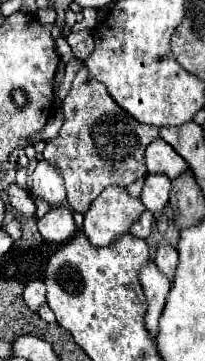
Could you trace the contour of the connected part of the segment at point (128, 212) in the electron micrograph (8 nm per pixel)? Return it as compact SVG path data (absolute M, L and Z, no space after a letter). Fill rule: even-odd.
M108 186L86 212L82 232L92 246L108 246L128 234L132 222L138 220L144 210L142 200L128 196L122 186Z

